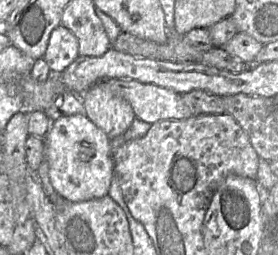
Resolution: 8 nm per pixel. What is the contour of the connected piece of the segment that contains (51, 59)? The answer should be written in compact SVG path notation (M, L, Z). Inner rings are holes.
M59 25L49 38L44 60L54 74L61 74L79 57L79 43L75 35Z

